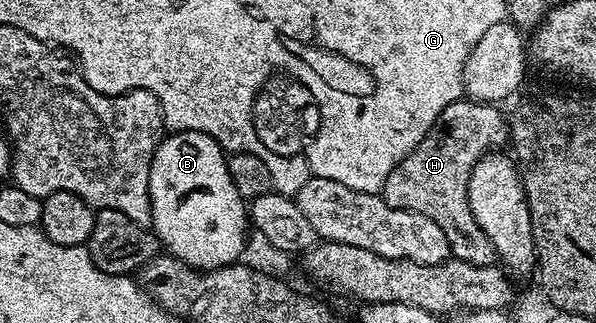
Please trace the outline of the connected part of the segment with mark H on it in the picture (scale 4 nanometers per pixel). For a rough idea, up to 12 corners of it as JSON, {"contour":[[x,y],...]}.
{"contour":[[450,104],[385,180],[453,258],[495,266],[468,203],[479,158],[509,141],[499,105]]}

